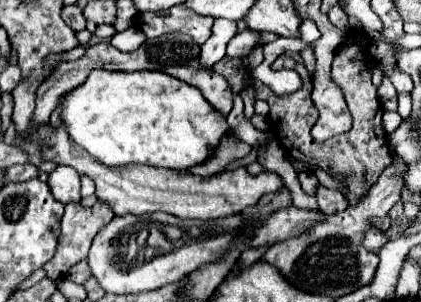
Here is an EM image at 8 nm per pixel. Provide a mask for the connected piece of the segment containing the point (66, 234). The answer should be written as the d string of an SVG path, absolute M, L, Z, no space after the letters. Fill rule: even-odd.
M97 200L91 208L85 208L81 204L67 204L65 206L65 214L63 214L63 220L61 220L61 236L59 236L59 242L57 242L56 252L51 260L47 264L43 265L43 270L48 278L52 280L61 280L63 276L67 276L67 270L85 260L87 258L87 252L89 252L89 246L91 246L91 240L93 236L99 232L101 226L105 226L109 220L113 218L113 210L109 210L109 206L105 206L105 202ZM67 256L67 260L65 260ZM57 270L57 274L55 274Z

